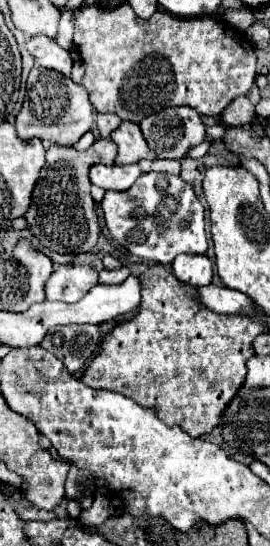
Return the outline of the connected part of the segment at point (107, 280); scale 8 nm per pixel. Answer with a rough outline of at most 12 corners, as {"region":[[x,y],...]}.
{"region":[[129,268],[101,270],[101,284],[123,284],[129,274]]}

